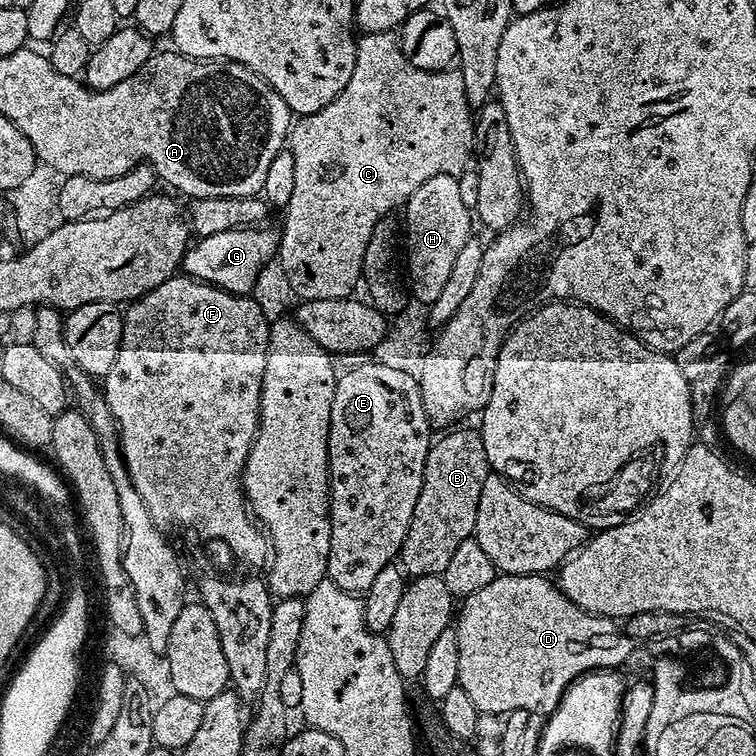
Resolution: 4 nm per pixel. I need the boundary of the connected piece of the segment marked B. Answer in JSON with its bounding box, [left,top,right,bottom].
[398,427,490,577]

